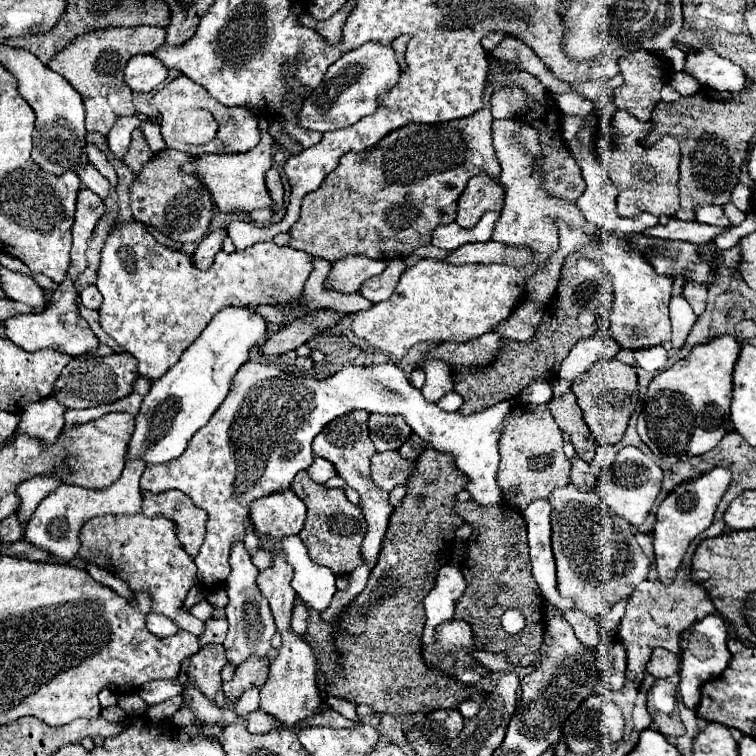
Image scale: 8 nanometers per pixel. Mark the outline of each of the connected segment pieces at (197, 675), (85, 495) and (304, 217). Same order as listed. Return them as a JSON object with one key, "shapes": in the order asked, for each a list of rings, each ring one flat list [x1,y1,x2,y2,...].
{"shapes":[[[206,644,190,657,188,666,188,678,200,688,200,692,204,692,204,696,208,696,208,700,220,704,220,708,226,706,220,678,220,670,226,663,226,653,222,644]],[[126,464,126,474,122,474,112,486,104,490,88,490,72,484,62,484,54,492,50,492,34,510,30,522,26,524,26,540,52,552,54,556,62,558,64,562,70,562,78,556,80,542,78,534,84,522,88,522,94,516,104,514,136,514,142,512,140,508,140,476,144,472,144,466,140,464]],[[492,84,484,86,484,106,468,118,450,120,442,124,408,124,382,138,374,148,366,152,348,152,340,158,340,166,322,182,322,186,302,200,302,214,296,226,290,230,290,244,296,250,304,250,312,256,334,262,348,254,362,254,376,260,408,258,420,246,432,242,432,232,438,226,456,220,458,198,462,196,468,180,480,172,498,180,500,164,492,146,492,114,490,96]]]}

